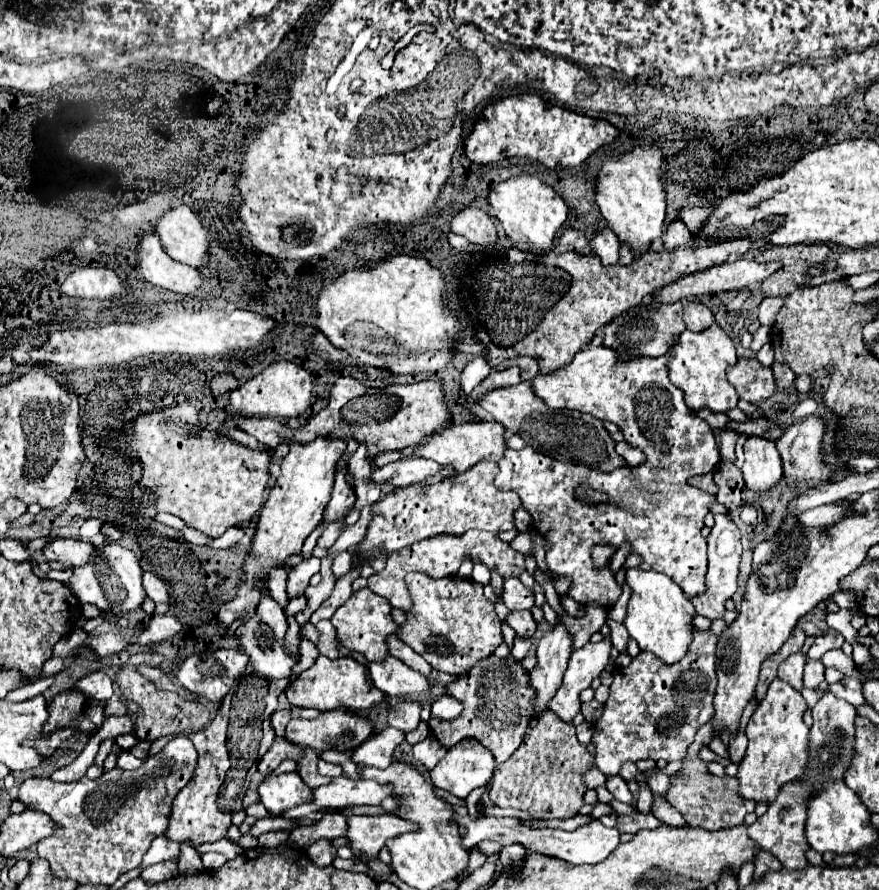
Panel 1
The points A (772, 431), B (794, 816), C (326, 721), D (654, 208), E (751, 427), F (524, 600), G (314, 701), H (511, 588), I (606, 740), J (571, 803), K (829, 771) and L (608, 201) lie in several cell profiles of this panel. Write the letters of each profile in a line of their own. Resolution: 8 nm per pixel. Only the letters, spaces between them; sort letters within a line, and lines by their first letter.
A E
B K
C
D L
F H
G
I
J

